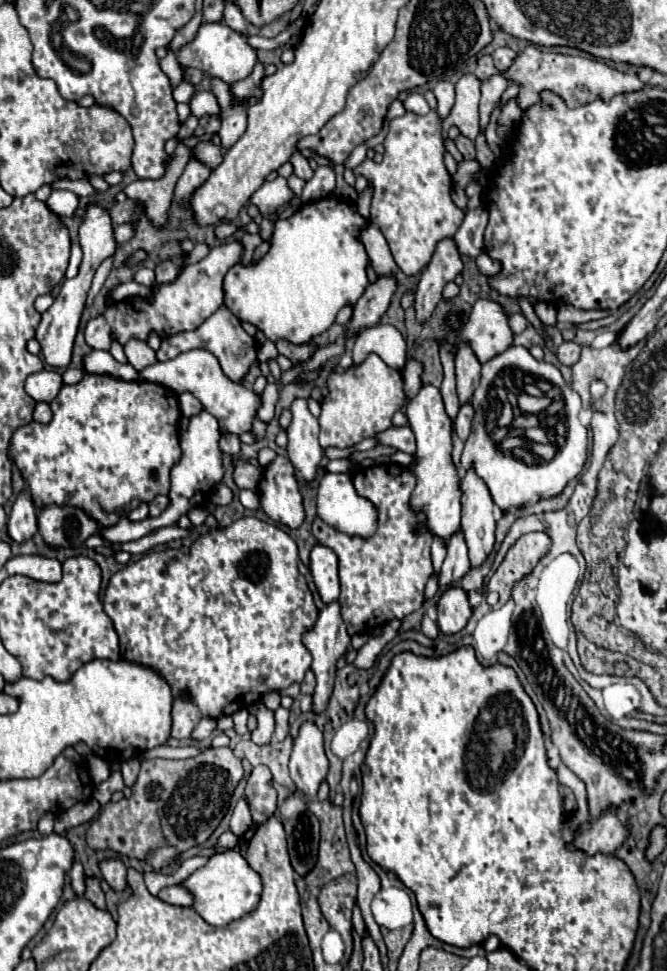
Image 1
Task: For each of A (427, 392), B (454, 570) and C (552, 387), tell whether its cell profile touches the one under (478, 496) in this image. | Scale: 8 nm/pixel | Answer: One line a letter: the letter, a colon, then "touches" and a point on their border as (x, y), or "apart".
A: touches (460, 501)
B: touches (467, 546)
C: touches (485, 484)

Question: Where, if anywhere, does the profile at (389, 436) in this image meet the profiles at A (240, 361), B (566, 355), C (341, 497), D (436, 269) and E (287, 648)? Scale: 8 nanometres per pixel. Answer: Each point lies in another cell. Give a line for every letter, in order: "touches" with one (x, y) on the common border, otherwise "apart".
A: apart
B: apart
C: apart
D: apart
E: apart

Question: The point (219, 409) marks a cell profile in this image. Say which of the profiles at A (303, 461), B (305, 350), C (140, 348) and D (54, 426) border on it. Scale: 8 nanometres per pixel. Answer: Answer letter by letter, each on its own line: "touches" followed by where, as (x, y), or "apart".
A: apart
B: apart
C: touches (148, 365)
D: touches (160, 385)

